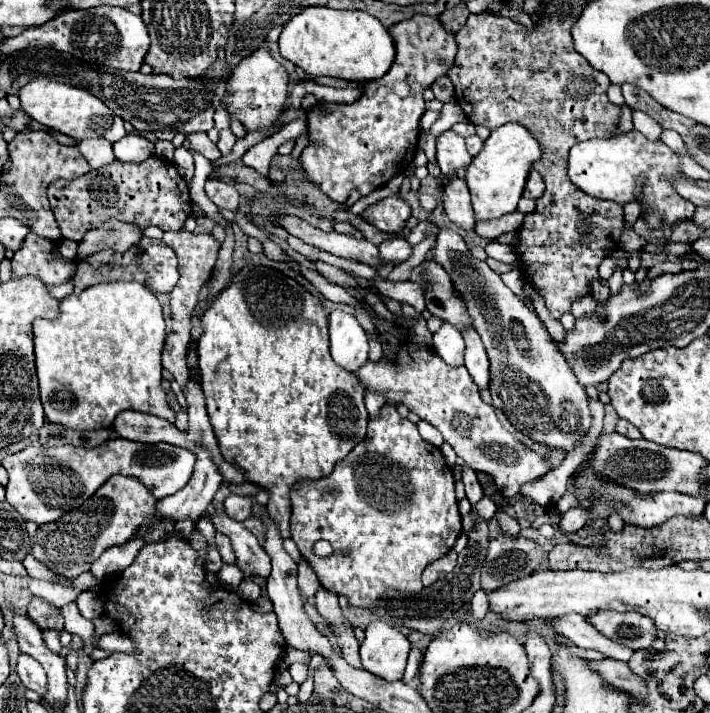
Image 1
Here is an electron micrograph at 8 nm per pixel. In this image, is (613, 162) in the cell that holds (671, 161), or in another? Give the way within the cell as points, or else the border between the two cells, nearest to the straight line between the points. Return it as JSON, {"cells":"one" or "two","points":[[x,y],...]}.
{"cells":"one","points":[[642,154]]}

